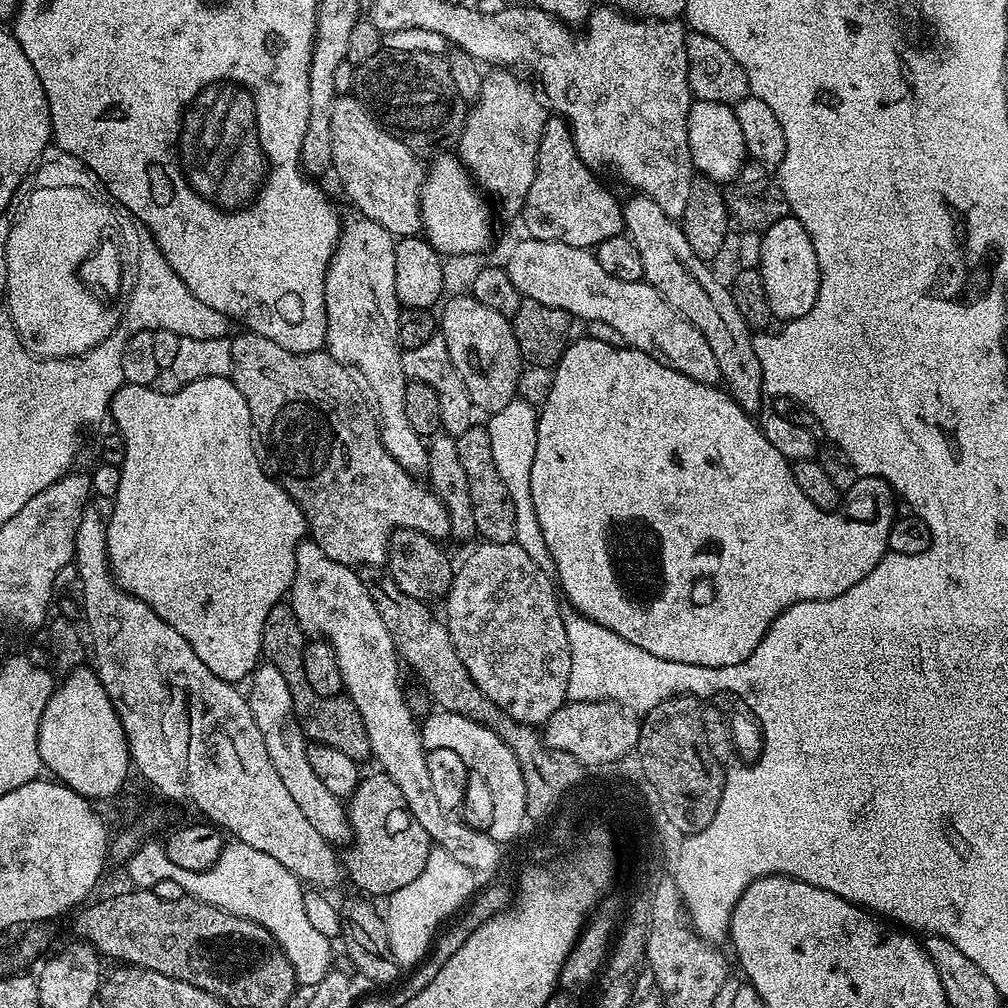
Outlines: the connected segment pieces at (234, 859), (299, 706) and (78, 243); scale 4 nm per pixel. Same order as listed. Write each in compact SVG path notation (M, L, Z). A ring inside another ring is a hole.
M228 842L212 868L195 873L194 880L204 887L198 892L199 899L207 900L224 912L233 912L235 916L245 916L255 924L263 924L288 957L292 972L301 985L315 986L330 971L329 937L318 934L318 930L306 922L305 889L300 879L286 870L282 862L270 858L270 854L262 854L262 850L254 850L254 846Z
M281 602L272 607L270 614L266 614L266 622L262 626L262 646L260 647L260 651L263 659L267 661L267 663L278 666L278 671L281 672L282 678L286 678L286 686L290 686L290 694L294 698L294 714L302 726L305 737L307 737L309 741L317 744L334 746L334 750L342 750L342 754L346 754L352 760L357 762L363 761L363 756L365 755L367 757L369 755L370 745L362 718L358 714L354 702L349 700L347 695L319 696L318 694L314 694L310 682L306 682L306 670L304 669L305 643L306 633L302 630L302 626L294 614L291 603Z
M64 154L59 158L61 160L52 160L49 164L41 163L35 169L36 189L29 194L20 217L17 215L13 219L10 238L6 242L6 311L25 349L40 358L81 356L104 341L118 323L117 309L115 312L107 308L99 300L100 296L78 275L80 264L100 244L104 228L111 226L113 205L106 199L100 181L81 164L77 156Z

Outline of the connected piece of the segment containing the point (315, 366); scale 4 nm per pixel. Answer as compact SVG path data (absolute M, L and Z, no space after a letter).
M247 330L233 335L231 342L234 366L230 378L238 386L242 398L246 398L246 406L250 406L260 465L303 510L310 539L326 558L334 558L334 562L357 570L383 565L388 558L388 540L397 528L413 528L437 542L443 541L443 536L451 537L446 506L442 506L427 483L419 484L416 481L419 479L398 466L386 450L380 437L377 413L349 365L338 363L324 350L291 352L278 346L278 342L270 342L270 338Z

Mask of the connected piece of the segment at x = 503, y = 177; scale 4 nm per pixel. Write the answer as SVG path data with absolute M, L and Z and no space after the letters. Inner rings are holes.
M515 71L489 72L481 82L481 93L467 109L458 141L458 155L472 180L488 196L496 196L497 206L506 215L519 217L524 210L530 182L534 182L538 146L550 112L545 101L539 95L536 97L531 86L519 80Z

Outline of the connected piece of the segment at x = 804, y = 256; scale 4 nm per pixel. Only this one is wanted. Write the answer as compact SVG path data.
M783 216L781 220L774 222L774 226L763 232L758 269L762 286L765 287L766 300L777 321L787 322L802 318L802 314L808 313L810 306L814 306L820 285L818 254L814 254L814 246L810 242L810 234L806 234L806 226L802 226L796 216Z

